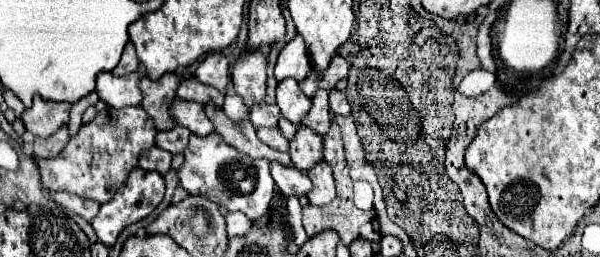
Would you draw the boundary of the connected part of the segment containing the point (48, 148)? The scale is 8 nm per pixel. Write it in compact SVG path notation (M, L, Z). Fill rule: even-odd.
M62 125L54 135L50 137L36 137L34 141L34 157L46 159L46 157L56 157L60 151L66 147L70 135L68 135L68 125Z

